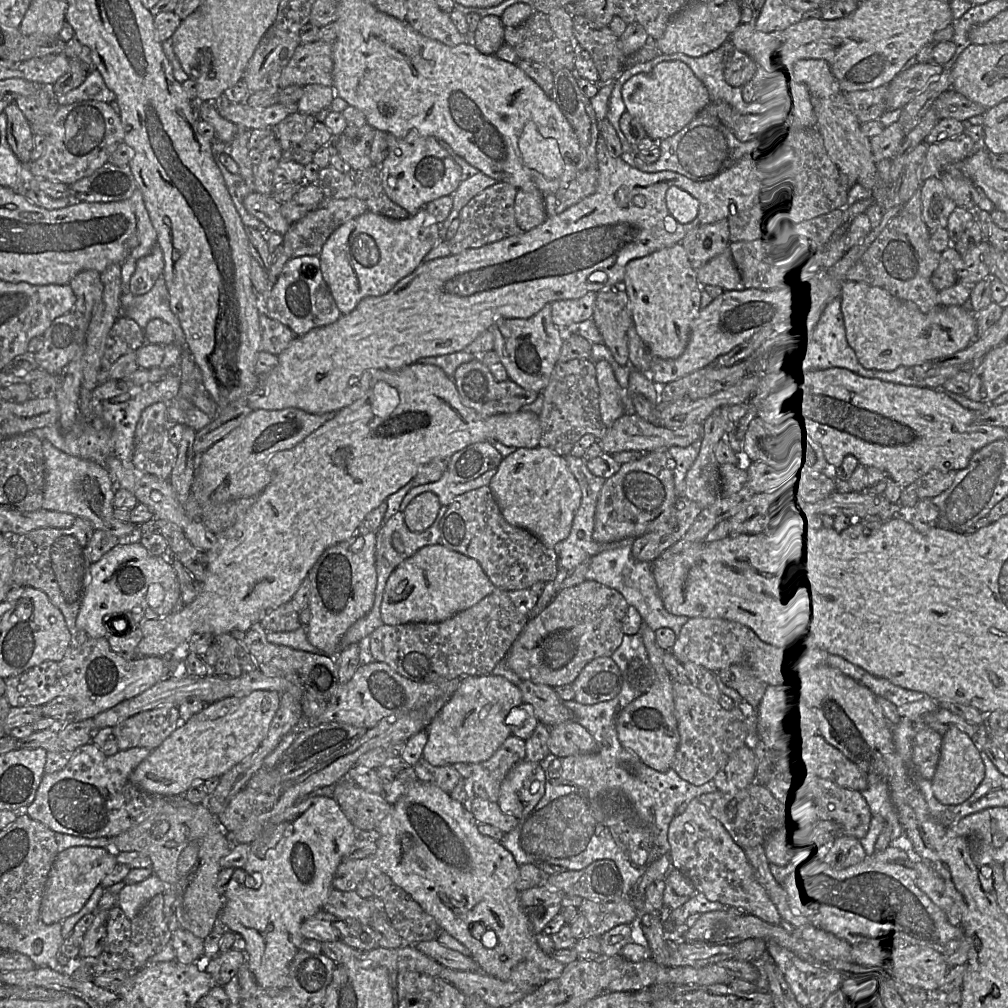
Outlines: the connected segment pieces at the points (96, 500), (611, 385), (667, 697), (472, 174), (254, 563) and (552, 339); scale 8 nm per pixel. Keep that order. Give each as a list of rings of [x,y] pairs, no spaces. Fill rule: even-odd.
[[[47,440],[42,441],[42,449],[46,466],[43,509],[86,519],[95,530],[106,531],[118,539],[125,538],[133,532],[135,525],[118,521],[113,516],[116,486],[105,467],[68,455]]]
[[[600,360],[594,363],[599,388],[599,412],[606,427],[611,426],[624,412],[623,389],[618,384],[611,365]]]
[[[642,621],[639,634],[646,648],[647,656],[654,671],[650,689],[627,705],[618,715],[616,729],[621,745],[637,754],[652,769],[666,772],[672,768],[680,736],[675,717],[673,679],[663,664],[664,650],[656,643],[655,632]]]
[[[455,152],[450,153],[455,162],[461,167],[461,183],[453,194],[453,206],[447,219],[440,224],[440,241],[445,241],[445,236],[451,222],[456,219],[462,208],[476,195],[486,188],[497,183],[497,180],[480,172],[477,168],[471,166],[466,160]]]
[[[415,362],[394,371],[374,371],[369,388],[362,397],[351,405],[339,410],[332,419],[326,421],[293,448],[279,451],[271,457],[267,463],[267,469],[272,476],[270,483],[257,496],[255,502],[241,520],[216,535],[217,542],[215,546],[206,553],[207,567],[205,578],[202,584],[199,584],[199,592],[196,598],[177,613],[171,613],[160,619],[150,619],[142,622],[139,625],[142,639],[137,646],[137,657],[168,658],[177,647],[187,642],[194,634],[210,634],[215,636],[229,634],[234,630],[248,630],[253,624],[259,623],[269,611],[291,601],[321,554],[326,549],[346,541],[353,534],[358,533],[358,527],[366,515],[386,501],[390,495],[410,482],[422,466],[435,459],[449,459],[454,453],[468,445],[482,441],[500,442],[507,447],[514,448],[535,448],[539,446],[541,434],[542,429],[539,417],[534,412],[518,411],[508,414],[482,416],[475,410],[465,406],[461,401],[454,380],[436,365]]]
[[[551,303],[528,318],[500,318],[491,327],[494,335],[494,351],[505,367],[508,379],[526,390],[541,393],[548,385],[558,362],[565,333],[552,321]]]

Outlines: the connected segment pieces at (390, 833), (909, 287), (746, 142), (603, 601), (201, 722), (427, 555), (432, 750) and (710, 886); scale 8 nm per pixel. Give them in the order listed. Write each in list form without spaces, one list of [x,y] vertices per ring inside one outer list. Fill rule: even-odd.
[[[416,780],[392,805],[377,831],[380,838],[375,854],[370,856],[366,879],[372,882],[379,875],[389,876],[393,884],[407,892],[434,918],[441,931],[446,931],[470,951],[479,971],[500,981],[514,983],[522,991],[533,991],[562,974],[565,965],[539,948],[537,935],[521,907],[520,892],[515,887],[520,866],[501,842],[480,834],[478,822],[464,804],[453,800],[450,794],[435,785]],[[474,926],[480,931],[493,931],[497,938],[496,946],[488,949],[479,939],[472,937]]]
[[[919,188],[848,270],[846,281],[883,288],[901,300],[912,301],[923,313],[939,306],[938,290],[933,286],[931,276],[939,265],[941,254],[930,247],[930,230],[922,220],[921,212]]]
[[[700,112],[690,123],[676,134],[664,138],[660,143],[660,156],[654,163],[647,164],[640,160],[634,152],[623,153],[622,157],[635,168],[643,172],[675,171],[688,176],[695,181],[710,180],[732,166],[748,149],[758,149],[772,152],[776,143],[766,140],[763,132],[737,137],[736,134],[723,125],[720,120],[706,112]]]
[[[585,580],[577,586],[560,590],[535,618],[529,620],[507,652],[506,664],[521,680],[552,688],[572,684],[583,668],[598,657],[611,657],[620,646],[623,619],[629,604],[617,590],[600,582]]]
[[[257,690],[244,697],[225,698],[193,715],[151,751],[130,774],[130,782],[161,796],[185,796],[193,785],[219,777],[252,755],[266,737],[279,708],[280,695]]]
[[[438,543],[421,548],[389,576],[381,603],[384,624],[439,623],[478,604],[496,587],[473,558]]]
[[[488,674],[460,679],[456,692],[426,729],[428,741],[422,757],[432,766],[477,764],[490,759],[512,735],[505,723],[508,713],[524,703],[518,686],[505,677]]]
[[[698,798],[687,803],[685,810],[671,820],[668,843],[672,867],[686,875],[695,890],[703,893],[708,900],[718,901],[724,906],[740,907],[768,923],[781,925],[783,921],[779,911],[756,880],[744,850]]]

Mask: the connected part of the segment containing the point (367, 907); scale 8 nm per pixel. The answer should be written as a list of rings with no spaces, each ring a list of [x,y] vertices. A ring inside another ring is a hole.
[[[332,889],[322,910],[337,919],[355,919],[364,925],[370,925],[373,913],[381,909],[382,905],[382,898],[362,899],[356,891]]]

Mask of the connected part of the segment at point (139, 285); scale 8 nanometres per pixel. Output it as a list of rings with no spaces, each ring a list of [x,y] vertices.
[[[157,244],[149,254],[136,261],[136,269],[127,287],[128,291],[134,296],[145,295],[162,276],[163,268],[163,254]]]

